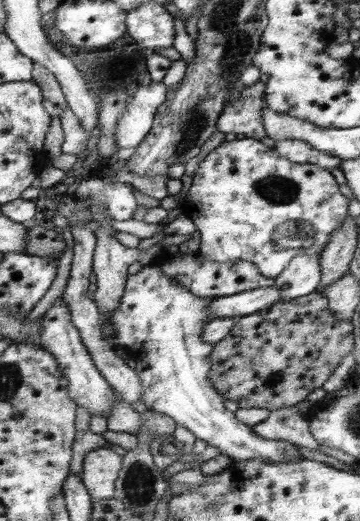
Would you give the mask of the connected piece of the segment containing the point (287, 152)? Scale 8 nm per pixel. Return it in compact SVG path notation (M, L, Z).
M280 140L275 141L274 149L281 154L282 157L289 158L290 161L298 162L299 164L307 163L321 166L322 169L332 169L340 166L343 159L328 155L318 149L313 149L308 142L300 140Z

